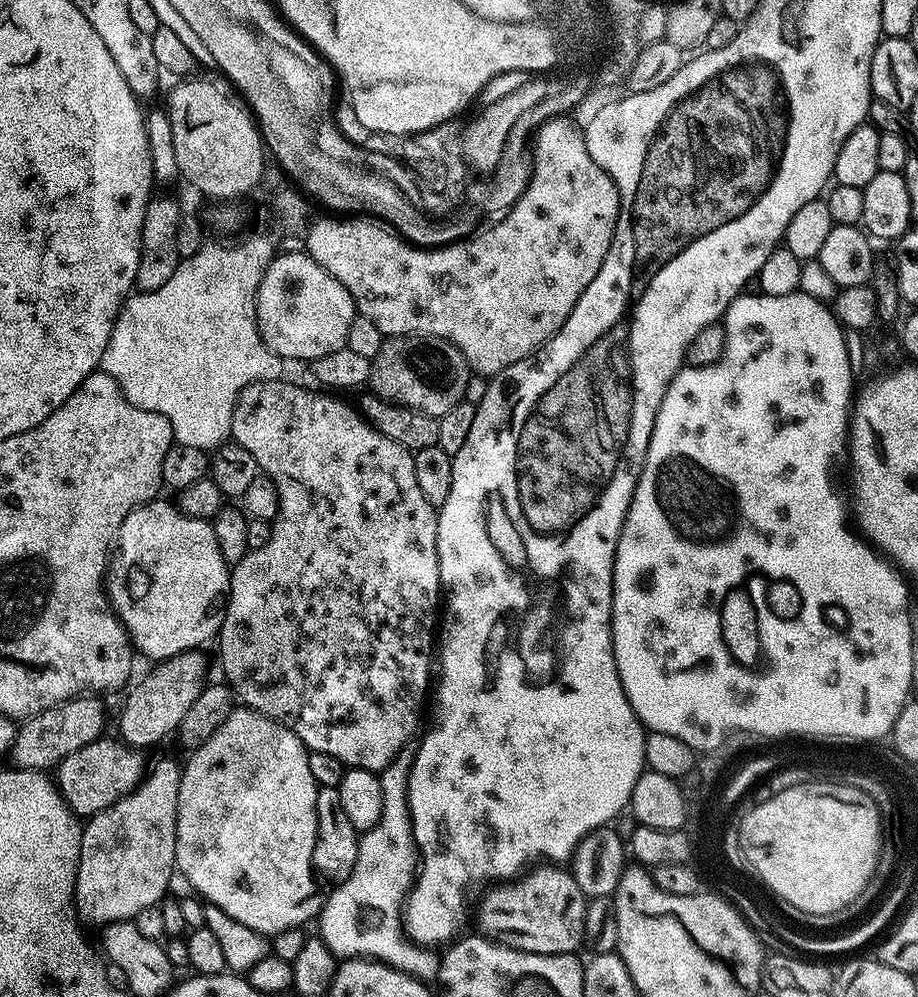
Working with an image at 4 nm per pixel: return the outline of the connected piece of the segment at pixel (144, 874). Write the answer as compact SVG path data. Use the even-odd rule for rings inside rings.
M160 760L149 770L148 777L146 777L144 781L141 779L139 783L135 785L137 788L134 789L133 792L131 792L131 790L125 791L119 798L113 799L110 807L103 808L98 814L87 817L80 834L80 865L76 871L76 895L74 897L77 913L79 913L85 921L87 921L86 919L100 920L99 922L132 920L142 910L157 907L157 905L161 903L160 899L163 898L164 892L166 896L174 880L172 872L174 876L174 869L176 868L176 803L178 802L178 794L180 793L181 771L182 768L179 763L176 765L172 760Z

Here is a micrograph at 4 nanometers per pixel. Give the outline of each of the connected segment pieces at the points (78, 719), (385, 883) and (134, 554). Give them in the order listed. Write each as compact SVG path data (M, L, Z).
M81 694L75 700L55 704L37 716L27 717L19 725L14 745L14 757L21 769L48 770L70 754L85 748L90 742L101 739L104 728L104 704L92 694Z
M415 747L403 748L394 759L379 773L382 786L382 816L369 832L363 833L358 846L358 862L354 870L345 880L339 881L336 888L323 901L318 917L318 935L326 942L332 955L337 958L379 958L383 963L394 968L407 970L418 980L435 981L440 969L440 956L432 954L430 950L415 946L408 939L402 923L402 909L406 893L414 883L418 871L418 849L412 841L412 819L408 814L408 770L412 766L412 759L416 757Z
M165 498L151 500L149 504L139 504L135 510L122 522L120 535L116 537L114 551L110 556L110 567L106 573L106 591L112 602L112 609L119 617L121 624L128 631L128 638L132 642L133 649L144 656L149 656L152 662L168 660L171 656L177 656L183 652L191 652L199 649L199 644L204 644L208 639L215 637L224 624L224 614L228 610L228 585L230 583L230 566L222 558L222 550L218 550L218 538L214 534L211 523L198 518L190 518L180 511L175 503L172 504Z

